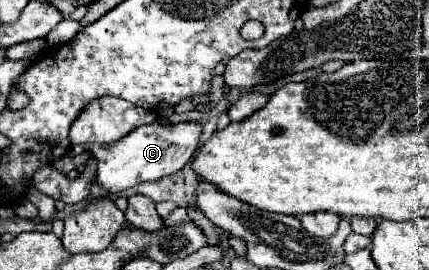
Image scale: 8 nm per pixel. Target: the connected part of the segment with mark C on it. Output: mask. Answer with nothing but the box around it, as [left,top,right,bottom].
[89,122,201,194]

